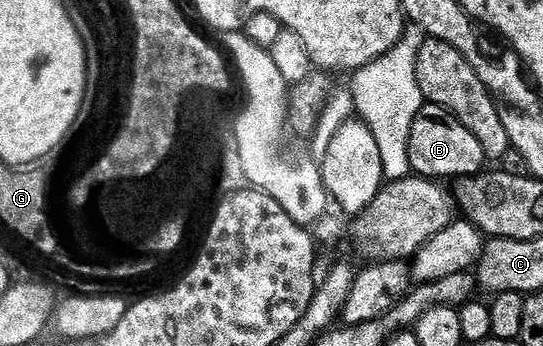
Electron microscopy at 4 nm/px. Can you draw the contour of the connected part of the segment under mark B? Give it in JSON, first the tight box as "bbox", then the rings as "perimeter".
{"bbox":[408,103,488,178],"perimeter":[[[423,103],[412,122],[412,134],[408,138],[408,158],[411,169],[423,178],[477,176],[488,164],[480,142],[472,138],[471,132],[448,110],[427,103]]]}

